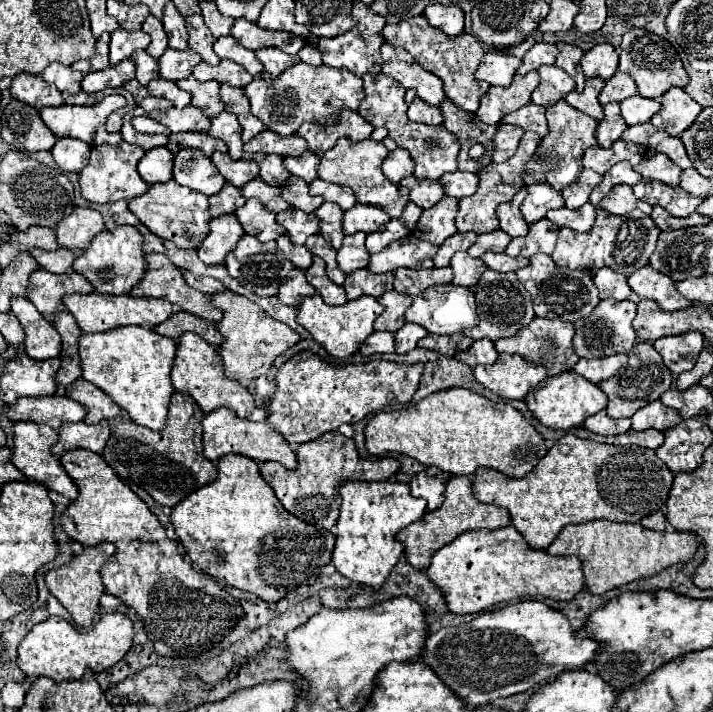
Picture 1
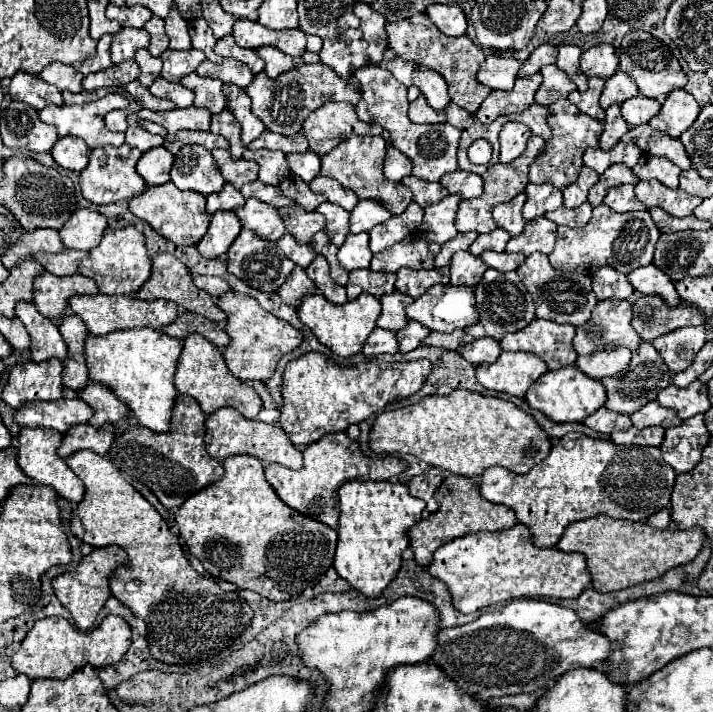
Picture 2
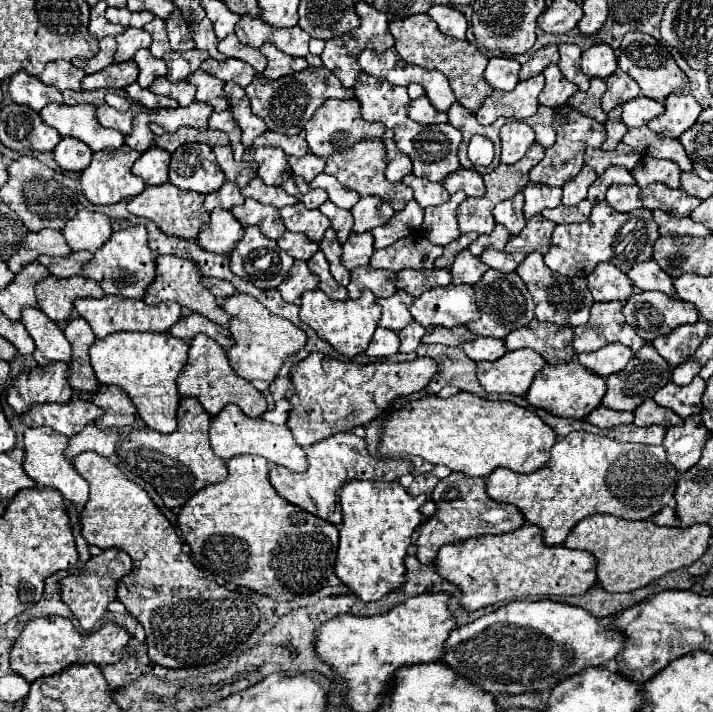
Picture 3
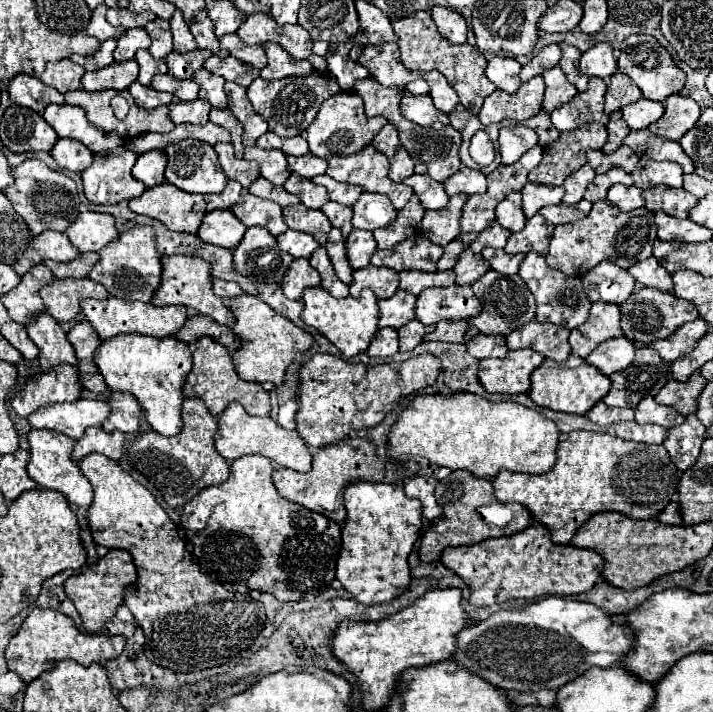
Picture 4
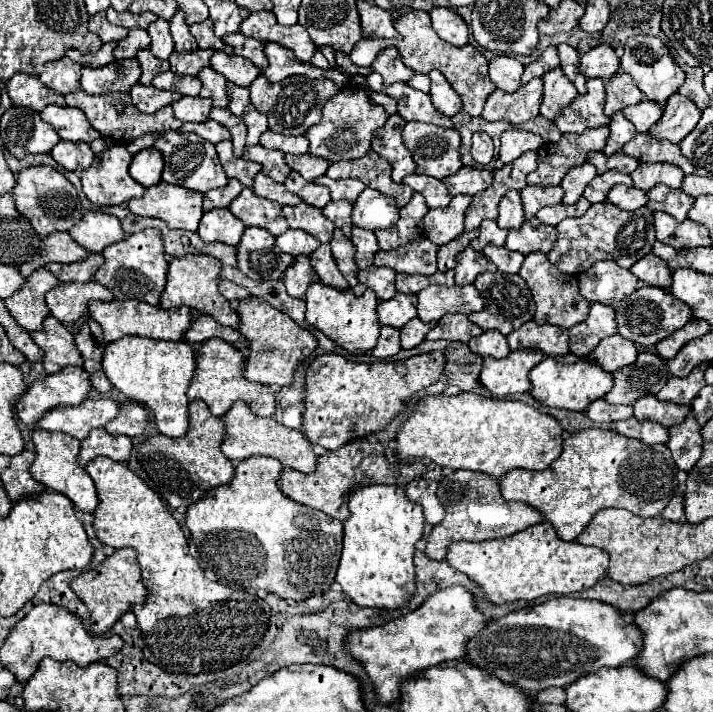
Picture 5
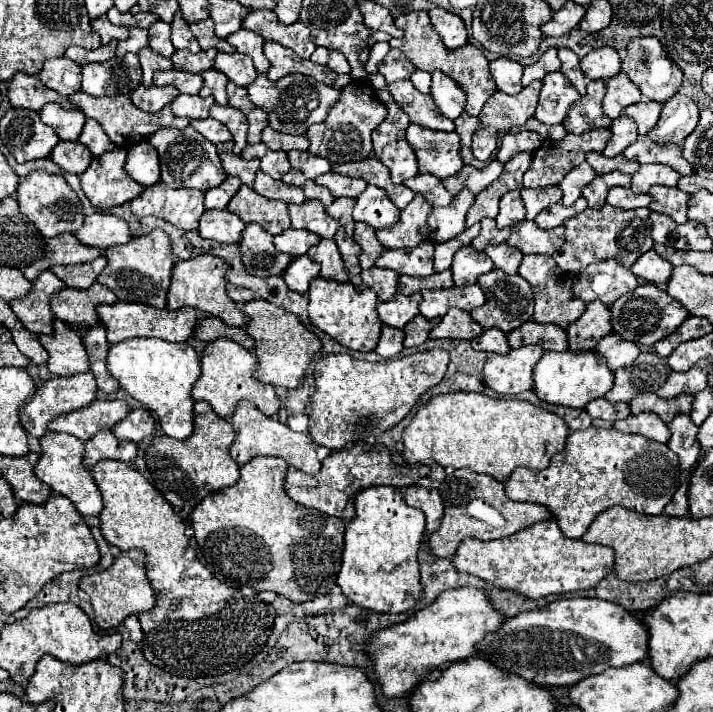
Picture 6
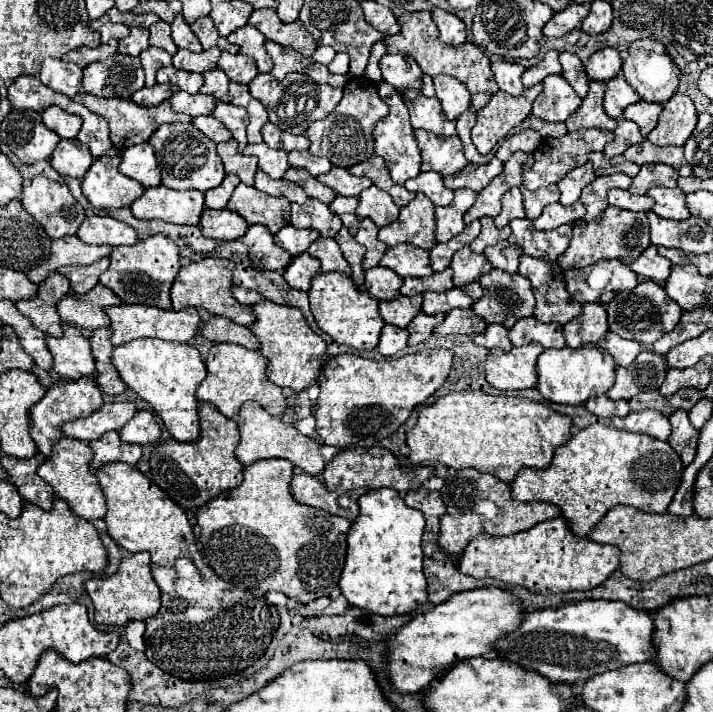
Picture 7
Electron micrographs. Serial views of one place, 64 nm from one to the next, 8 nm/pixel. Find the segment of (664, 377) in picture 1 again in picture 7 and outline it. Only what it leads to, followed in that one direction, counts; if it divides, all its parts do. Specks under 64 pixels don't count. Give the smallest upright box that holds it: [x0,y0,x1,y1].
[606,350,666,400]

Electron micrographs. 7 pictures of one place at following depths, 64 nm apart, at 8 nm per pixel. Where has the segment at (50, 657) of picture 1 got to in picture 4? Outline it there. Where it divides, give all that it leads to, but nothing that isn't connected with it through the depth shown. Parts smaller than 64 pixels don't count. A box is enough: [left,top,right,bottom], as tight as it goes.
[6,608,126,684]

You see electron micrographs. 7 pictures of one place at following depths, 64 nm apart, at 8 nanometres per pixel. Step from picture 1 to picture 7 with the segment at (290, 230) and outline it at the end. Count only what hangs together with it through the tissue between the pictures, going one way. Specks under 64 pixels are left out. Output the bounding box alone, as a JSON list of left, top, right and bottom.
[290,198,342,238]

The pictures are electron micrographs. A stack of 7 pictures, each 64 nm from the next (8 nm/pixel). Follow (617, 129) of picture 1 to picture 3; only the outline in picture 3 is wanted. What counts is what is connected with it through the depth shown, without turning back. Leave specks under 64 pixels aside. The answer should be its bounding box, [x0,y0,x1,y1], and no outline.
[602,106,628,150]

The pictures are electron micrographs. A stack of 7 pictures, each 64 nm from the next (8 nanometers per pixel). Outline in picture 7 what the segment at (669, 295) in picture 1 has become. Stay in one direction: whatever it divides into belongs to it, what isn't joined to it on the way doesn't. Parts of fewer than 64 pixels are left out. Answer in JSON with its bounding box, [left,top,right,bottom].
[630,246,672,284]

